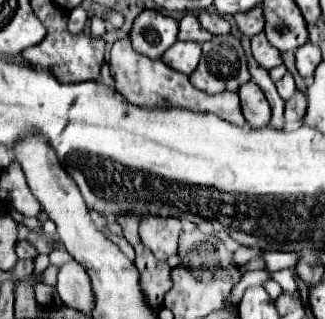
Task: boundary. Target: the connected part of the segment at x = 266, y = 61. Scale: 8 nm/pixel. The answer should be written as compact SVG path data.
M259 32L259 34L255 34L255 36L251 38L251 52L253 52L253 58L259 62L259 66L263 66L265 70L283 64L281 52L279 52L277 48L273 48L273 46L265 40L265 32Z

